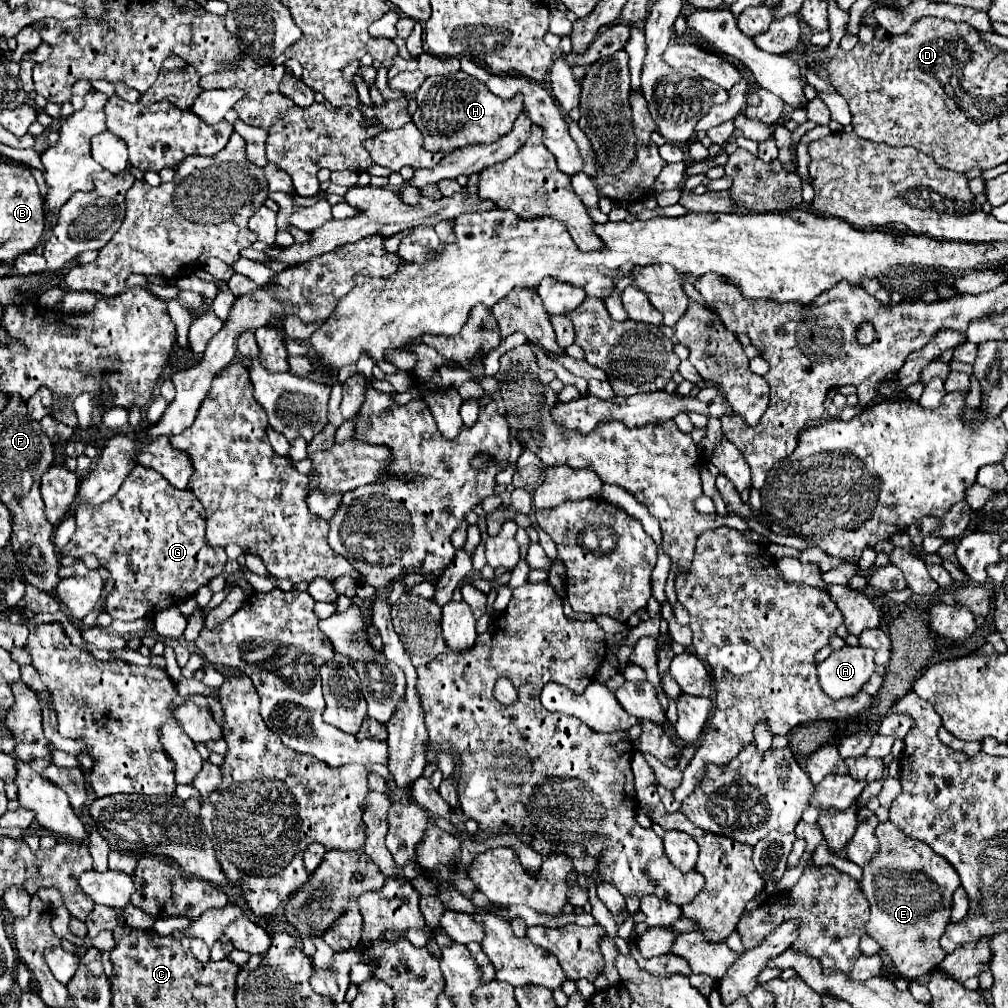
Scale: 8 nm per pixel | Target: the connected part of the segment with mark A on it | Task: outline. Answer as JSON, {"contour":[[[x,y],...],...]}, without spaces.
{"contour":[[[863,646],[833,650],[829,658],[817,664],[819,686],[833,700],[855,696],[875,672],[873,656],[875,652]]]}

